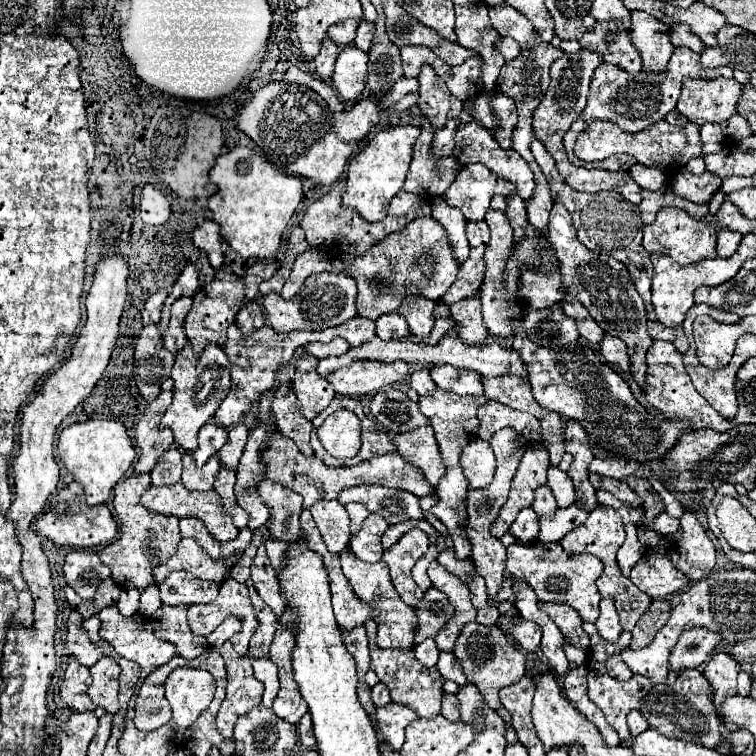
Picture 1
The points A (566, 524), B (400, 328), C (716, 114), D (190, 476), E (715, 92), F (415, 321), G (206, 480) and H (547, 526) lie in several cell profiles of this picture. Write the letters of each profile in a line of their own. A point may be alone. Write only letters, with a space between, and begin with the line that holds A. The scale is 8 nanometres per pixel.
A H
B
C E
D G
F

